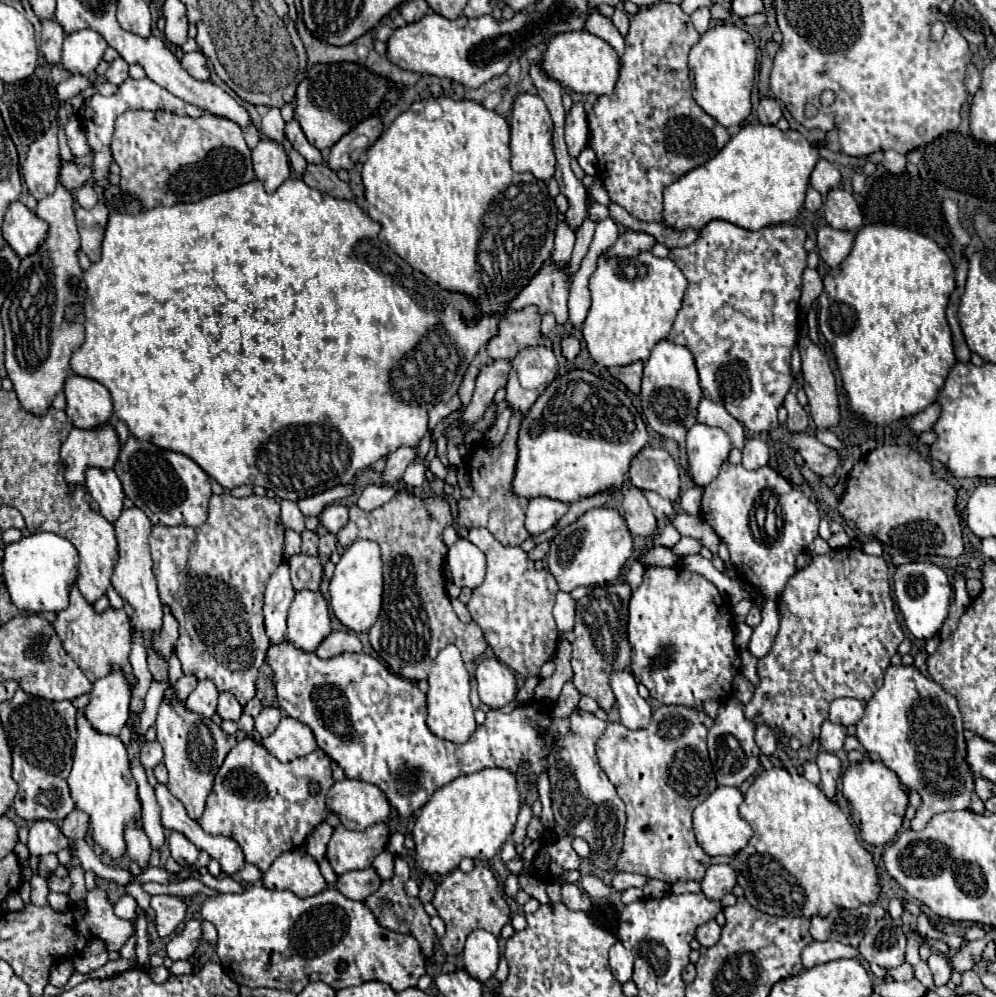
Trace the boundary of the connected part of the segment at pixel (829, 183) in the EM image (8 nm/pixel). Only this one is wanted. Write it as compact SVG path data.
M819 159L819 161L817 161L817 165L815 165L815 169L813 169L811 177L809 177L809 185L811 185L813 189L817 189L823 197L825 197L827 191L833 189L839 181L841 181L839 171L835 169L835 165L831 165L831 163L825 161L825 159Z

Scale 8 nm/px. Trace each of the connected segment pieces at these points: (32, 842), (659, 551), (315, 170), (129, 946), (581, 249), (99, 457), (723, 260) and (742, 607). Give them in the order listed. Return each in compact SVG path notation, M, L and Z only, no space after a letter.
M35 821L35 825L29 829L29 855L41 857L49 853L59 853L61 849L71 849L71 839L63 837L61 829L53 821Z
M653 547L641 557L643 565L657 565L657 567L677 567L681 563L681 557L675 555L667 547Z
M307 163L303 171L303 181L321 193L341 197L341 199L353 199L349 185L341 181L337 173L329 169L325 163Z
M133 933L133 935L127 939L127 943L123 945L123 949L119 951L121 959L127 959L127 961L135 961L135 959L137 959L137 955L135 955L135 945L137 945L137 935Z
M587 216L581 227L575 231L576 242L571 256L571 263L569 263L569 273L575 273L579 269L579 263L585 257L585 253L589 249L589 243L593 239L595 225L597 225L597 221L592 221Z
M111 423L93 429L71 429L61 447L61 461L65 463L65 481L69 485L83 485L83 471L87 467L113 469L119 457L121 443Z
M711 221L699 231L699 239L693 245L671 249L671 259L687 277L689 287L667 339L693 353L703 395L711 401L719 401L739 423L755 433L779 427L777 409L783 405L795 381L791 353L797 343L801 275L807 267L807 251L803 249L805 237L805 231L797 225L769 225L759 231L749 231L729 221Z
M747 599L747 601L739 601L735 607L733 607L733 615L735 615L735 623L743 623L745 621L745 617L747 617L747 613L749 613L749 609L751 609L751 599Z

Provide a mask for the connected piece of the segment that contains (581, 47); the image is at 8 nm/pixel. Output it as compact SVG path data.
M567 31L567 33L555 35L549 41L541 65L549 77L567 85L575 93L607 95L613 91L613 87L617 83L619 55L607 41L603 41L601 37L597 37L589 31Z

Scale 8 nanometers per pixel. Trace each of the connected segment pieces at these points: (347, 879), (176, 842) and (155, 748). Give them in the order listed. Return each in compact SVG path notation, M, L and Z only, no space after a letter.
M367 869L367 871L349 871L337 877L337 889L355 901L365 901L371 893L375 893L375 889L379 889L381 879L375 873L375 869Z
M175 831L169 835L169 849L171 849L171 857L179 865L193 865L199 857L199 849L191 841L187 841L187 837Z
M145 741L141 747L141 765L153 769L163 761L163 747L159 741Z

